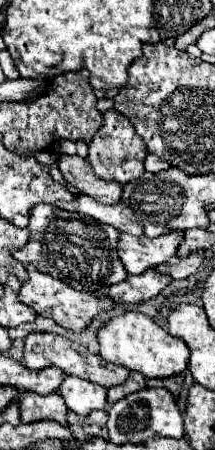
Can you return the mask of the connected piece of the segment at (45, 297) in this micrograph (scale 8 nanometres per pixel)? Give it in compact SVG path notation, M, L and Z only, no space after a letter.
M27 267L29 271L29 279L21 285L19 291L19 299L23 303L27 303L31 309L35 309L35 313L45 315L45 317L53 317L59 325L71 329L71 331L81 331L93 317L97 317L103 311L109 311L113 307L113 301L109 297L95 297L91 293L85 291L75 291L69 285L65 285L59 279L53 279L47 273L39 273L35 267Z

